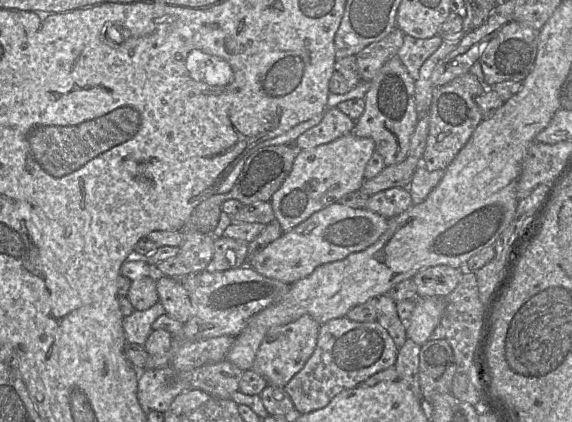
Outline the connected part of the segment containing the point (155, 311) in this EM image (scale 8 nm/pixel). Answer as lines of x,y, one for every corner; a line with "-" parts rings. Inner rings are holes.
158,301
147,310
134,310
130,316
124,317
123,329
126,342
144,346
148,336
153,331
152,324
159,316
164,314
166,314
166,310
162,303

